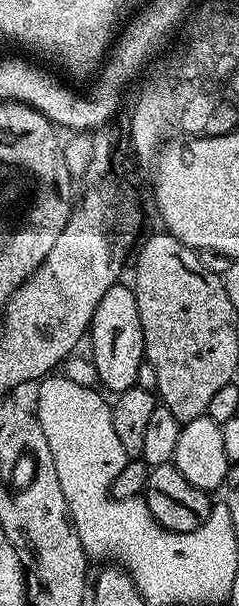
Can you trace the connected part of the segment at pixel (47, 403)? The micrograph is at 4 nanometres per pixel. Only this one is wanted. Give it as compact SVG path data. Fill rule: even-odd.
M51 374L40 380L37 385L38 400L34 405L34 413L39 426L50 445L51 456L58 473L63 498L68 494L104 494L104 498L112 498L111 484L130 461L119 437L115 434L113 414L109 401L97 393L91 386L77 384L63 374Z

